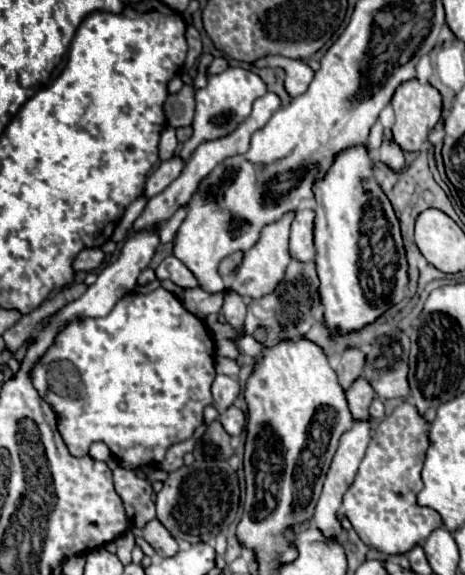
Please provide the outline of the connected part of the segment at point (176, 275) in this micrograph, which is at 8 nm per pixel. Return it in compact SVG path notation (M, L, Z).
M173 255L165 257L159 267L155 269L157 277L159 279L171 279L173 283L177 283L179 287L183 289L193 289L193 287L199 287L199 281L195 279L195 275Z

